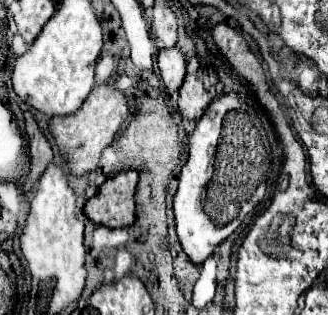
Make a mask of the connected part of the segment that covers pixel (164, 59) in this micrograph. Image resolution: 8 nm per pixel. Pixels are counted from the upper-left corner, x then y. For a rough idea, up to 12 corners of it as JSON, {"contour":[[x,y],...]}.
{"contour":[[179,45],[161,49],[157,63],[167,91],[185,77]]}

